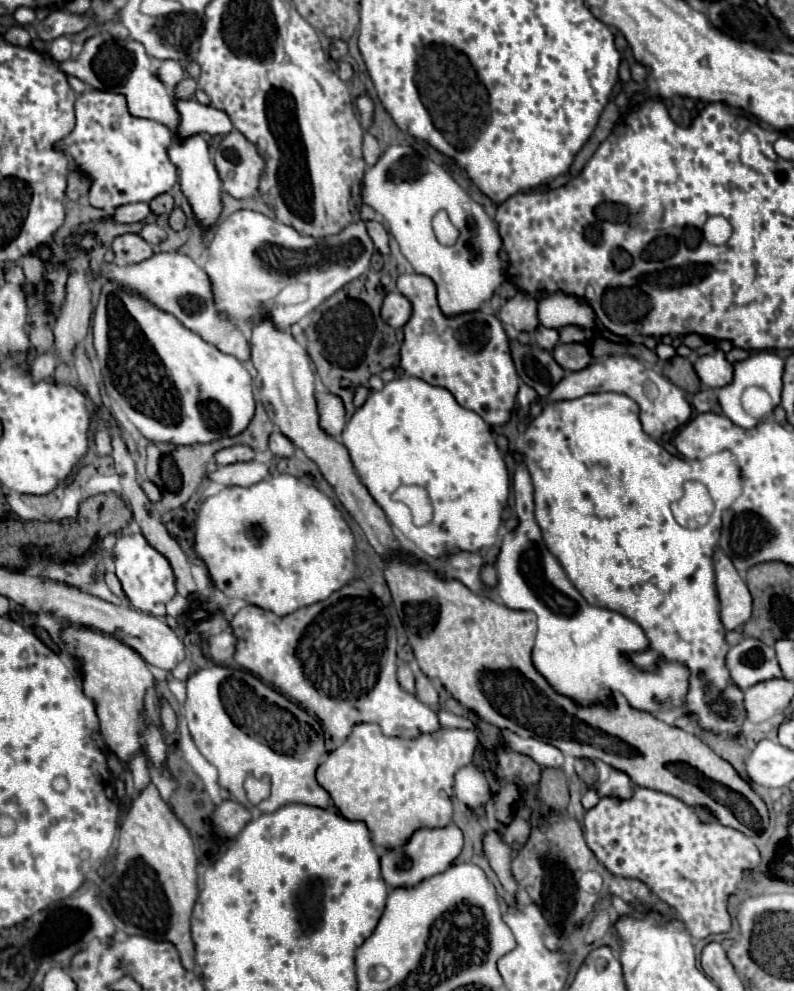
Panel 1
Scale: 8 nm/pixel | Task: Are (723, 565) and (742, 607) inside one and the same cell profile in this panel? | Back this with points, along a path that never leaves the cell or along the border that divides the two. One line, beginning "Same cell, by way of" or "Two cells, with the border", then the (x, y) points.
Same cell, by way of (730, 599)

